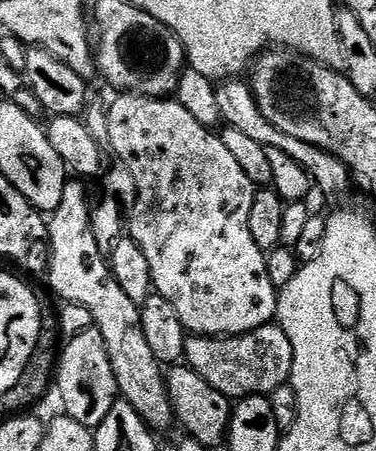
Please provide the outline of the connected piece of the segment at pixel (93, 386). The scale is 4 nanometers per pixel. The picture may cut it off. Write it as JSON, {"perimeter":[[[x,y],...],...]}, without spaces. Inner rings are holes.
{"perimeter":[[[92,327],[81,331],[81,335],[70,338],[62,346],[61,356],[57,361],[57,386],[64,399],[63,413],[86,429],[94,431],[103,422],[105,415],[109,415],[119,397],[119,388],[113,375],[105,339],[98,329]]]}

